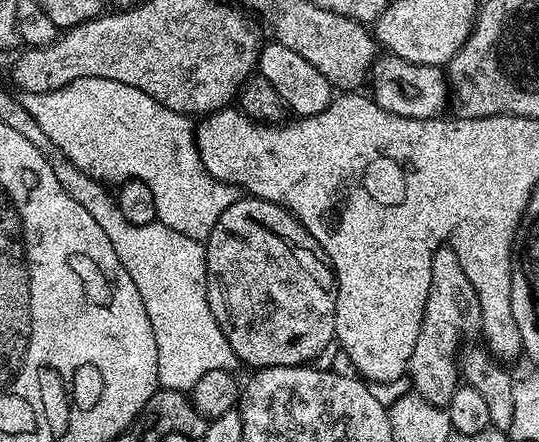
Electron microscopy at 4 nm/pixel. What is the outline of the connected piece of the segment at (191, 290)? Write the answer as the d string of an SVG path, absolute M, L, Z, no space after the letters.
M64 158L58 161L53 164L53 172L63 190L71 194L71 198L75 198L75 202L95 218L95 222L99 222L99 230L107 234L107 242L111 242L115 254L119 254L123 270L131 274L131 282L135 282L135 290L139 290L139 298L143 298L159 354L158 385L185 392L191 390L203 374L232 365L235 360L233 351L207 302L202 241L187 238L160 222L127 222L123 210L119 210L116 199L105 189L108 187L102 181L79 171Z

